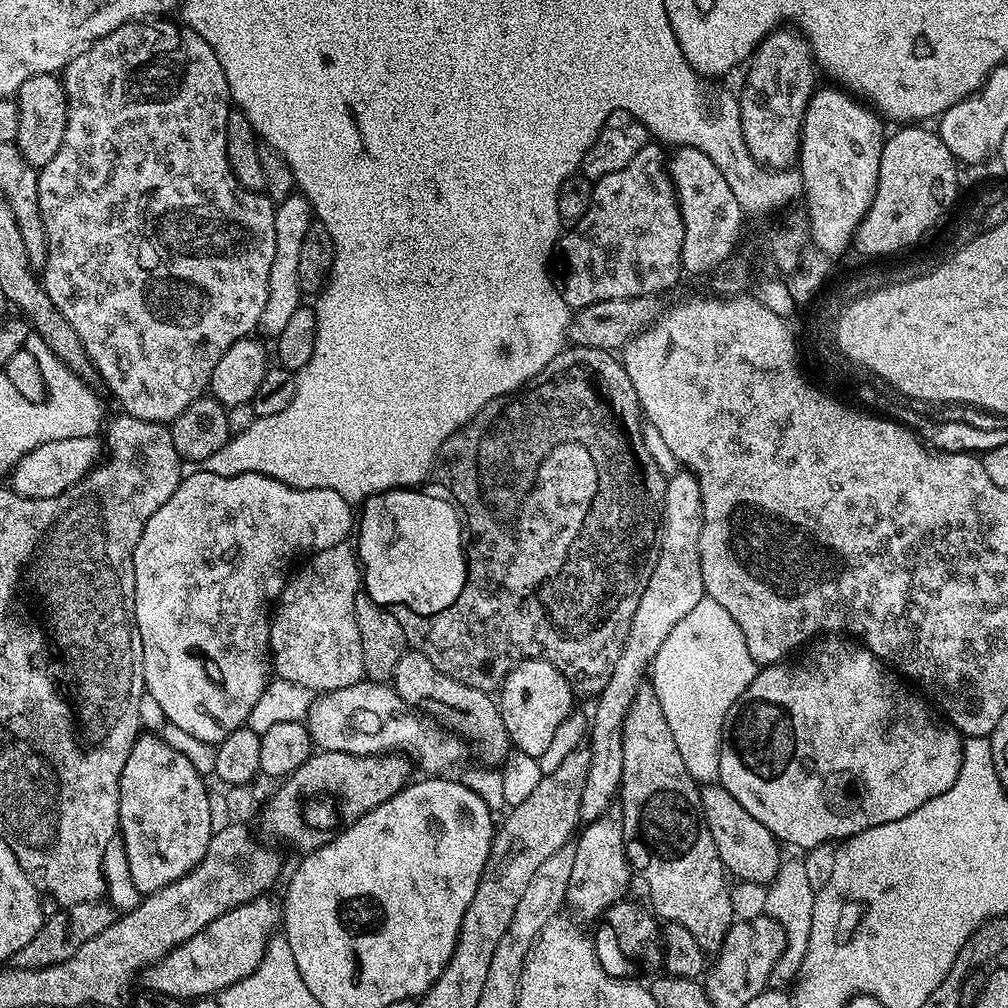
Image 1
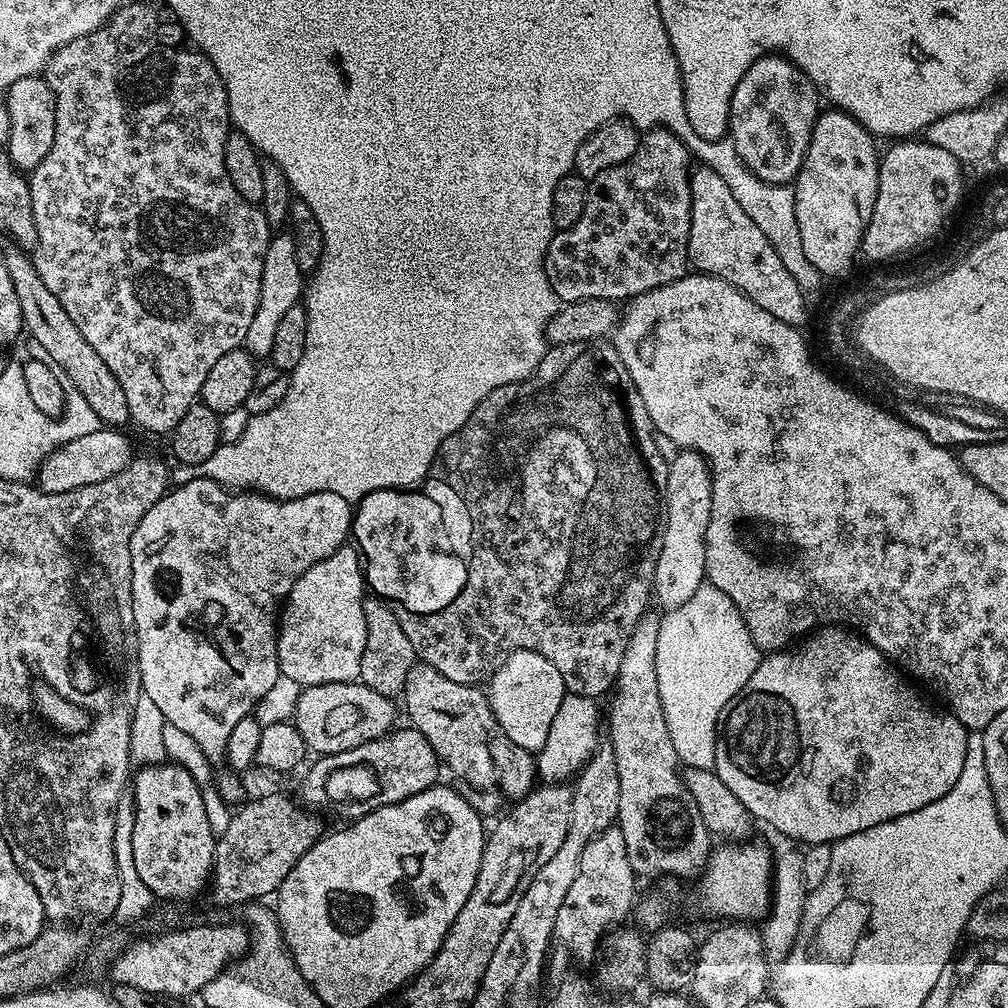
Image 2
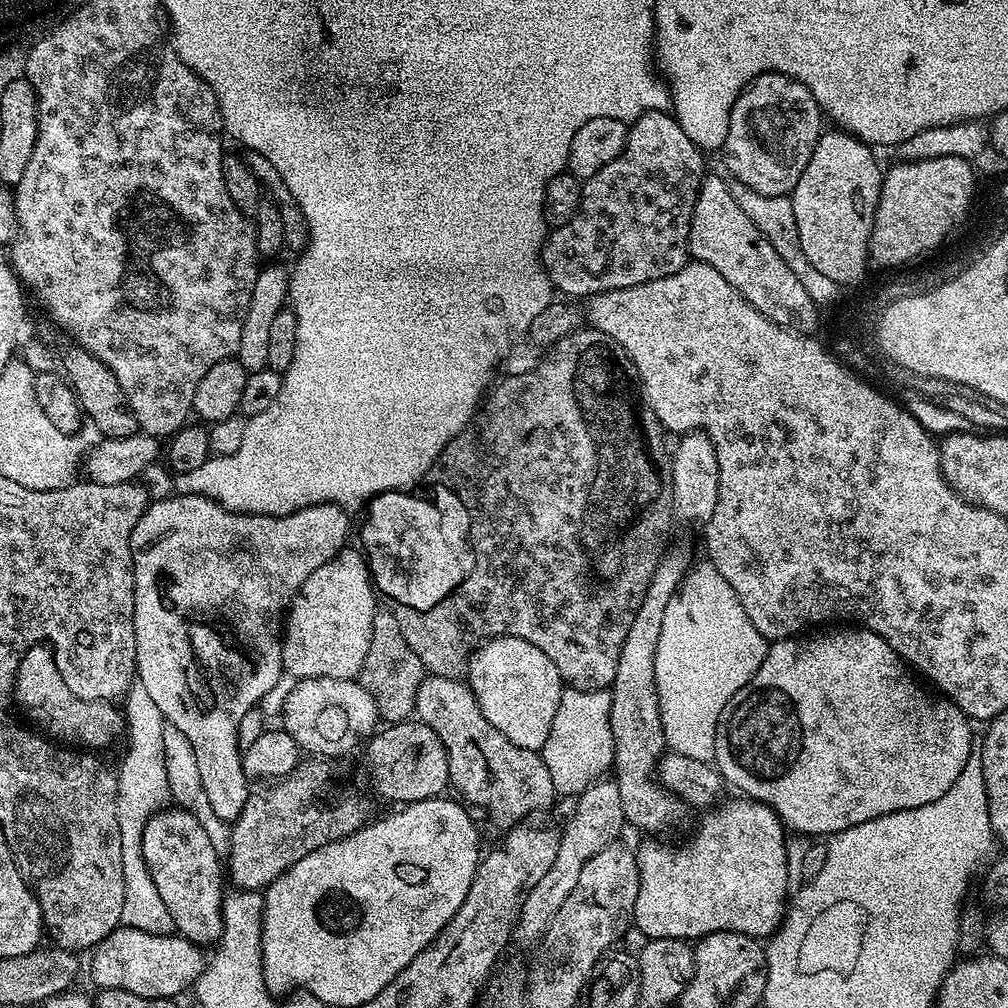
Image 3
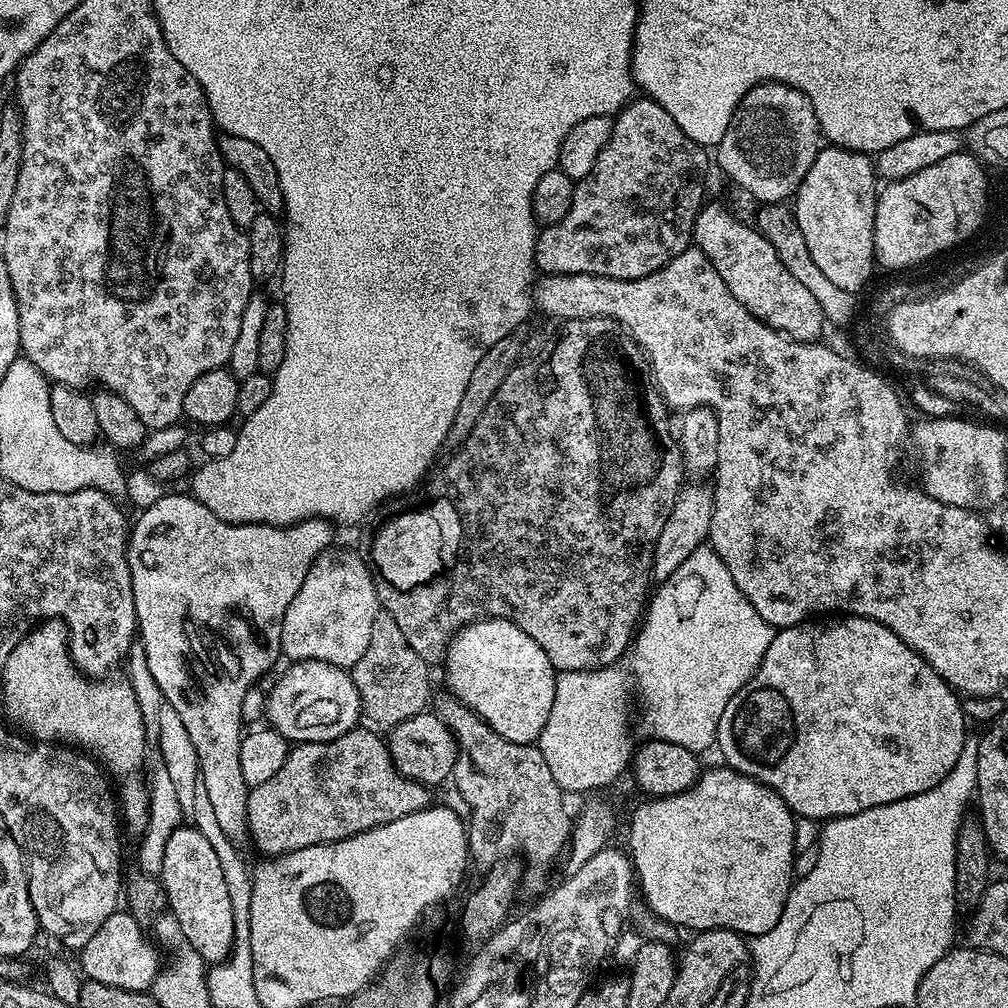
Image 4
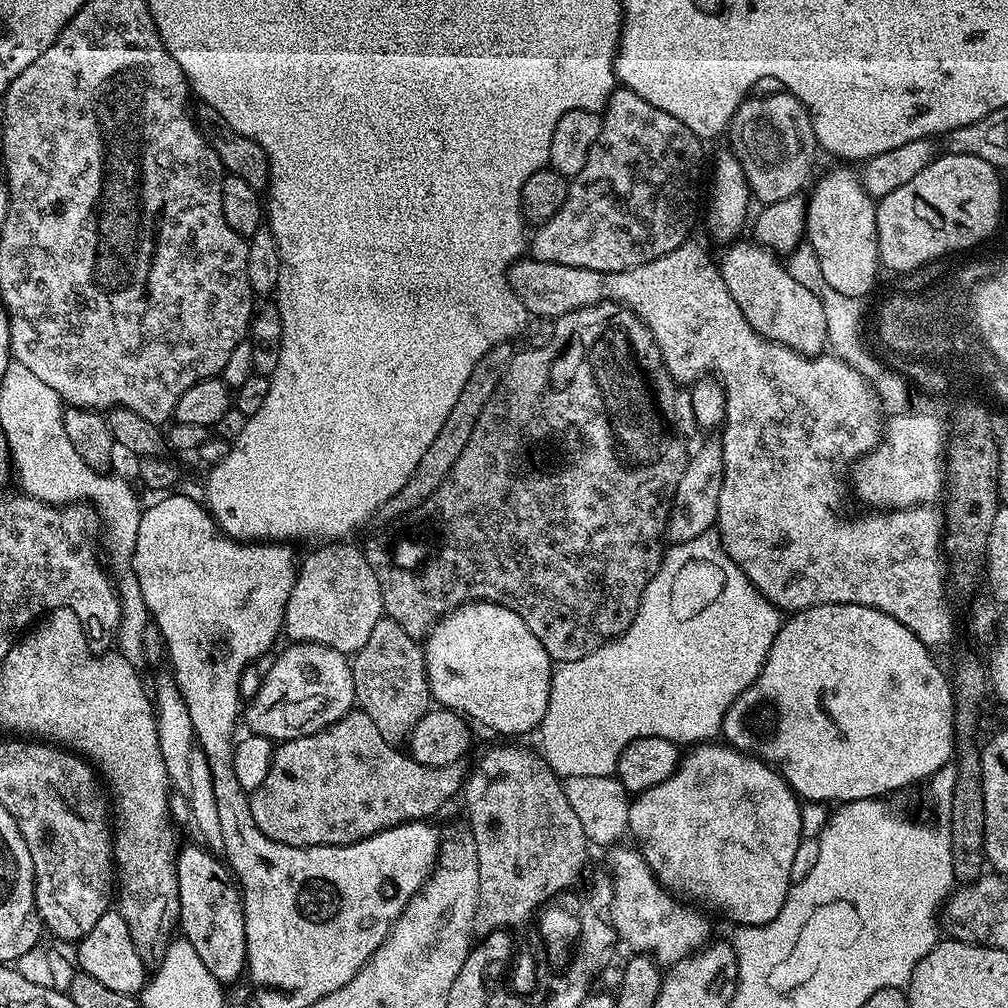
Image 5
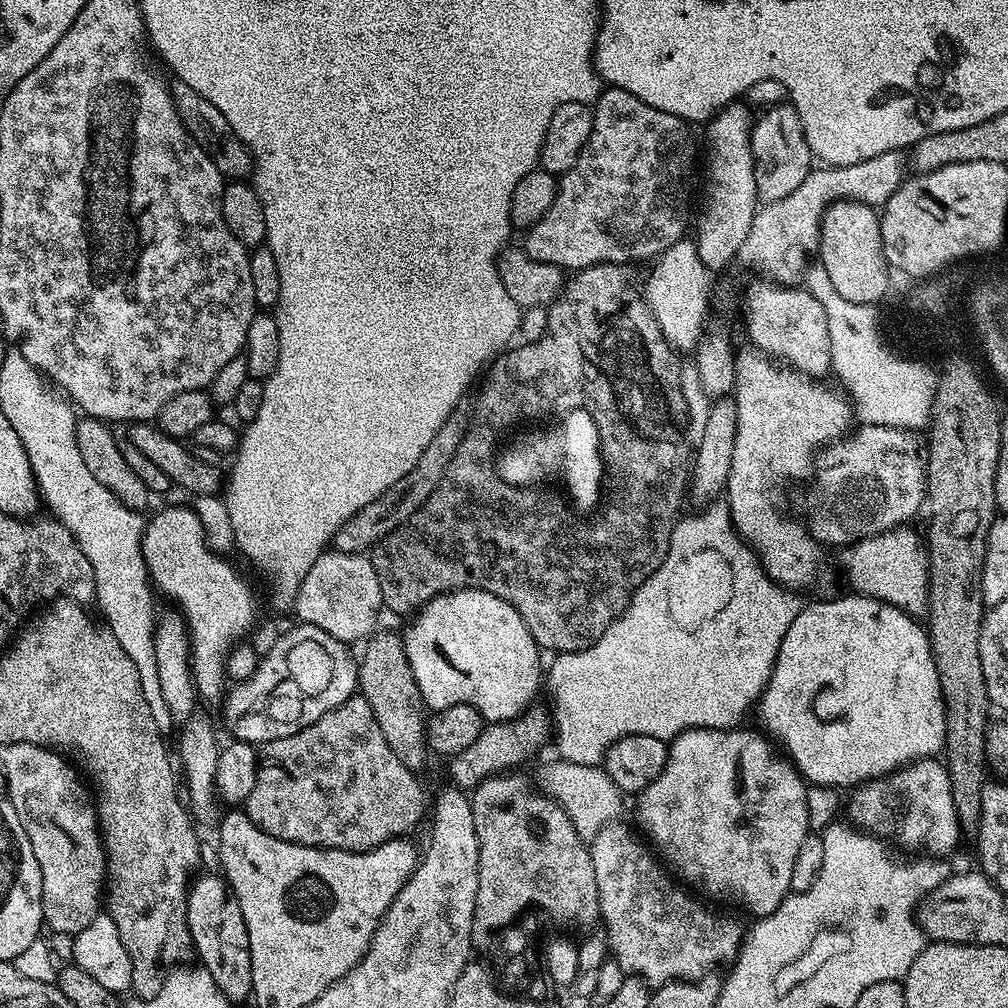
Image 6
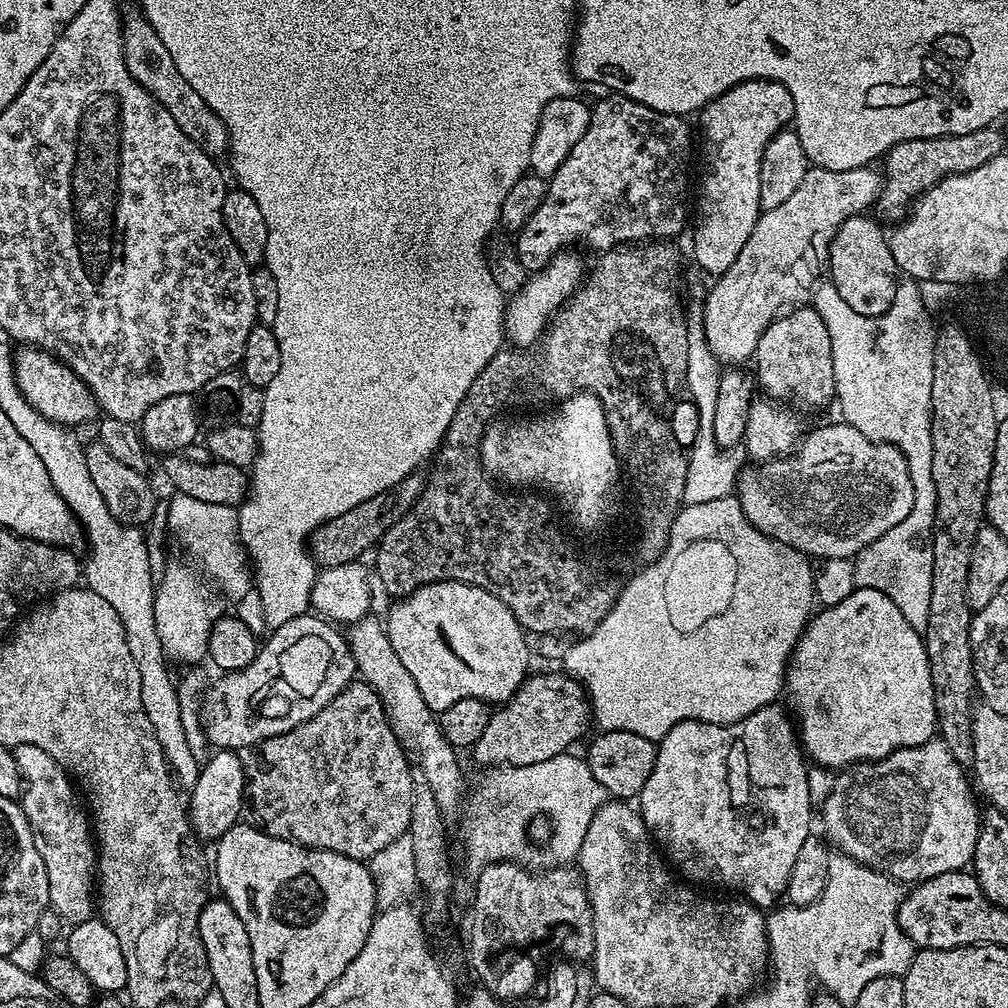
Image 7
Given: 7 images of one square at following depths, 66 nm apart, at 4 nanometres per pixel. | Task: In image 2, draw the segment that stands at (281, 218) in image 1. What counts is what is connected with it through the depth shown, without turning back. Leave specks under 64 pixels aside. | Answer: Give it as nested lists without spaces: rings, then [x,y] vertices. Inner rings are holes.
[[[280,230],[273,235],[266,246],[266,258],[262,262],[262,290],[258,294],[258,310],[246,330],[242,345],[253,358],[271,357],[274,337],[281,319],[289,312],[290,306],[301,303],[306,291],[306,276],[298,266],[298,254],[294,254],[294,238],[291,231]]]

